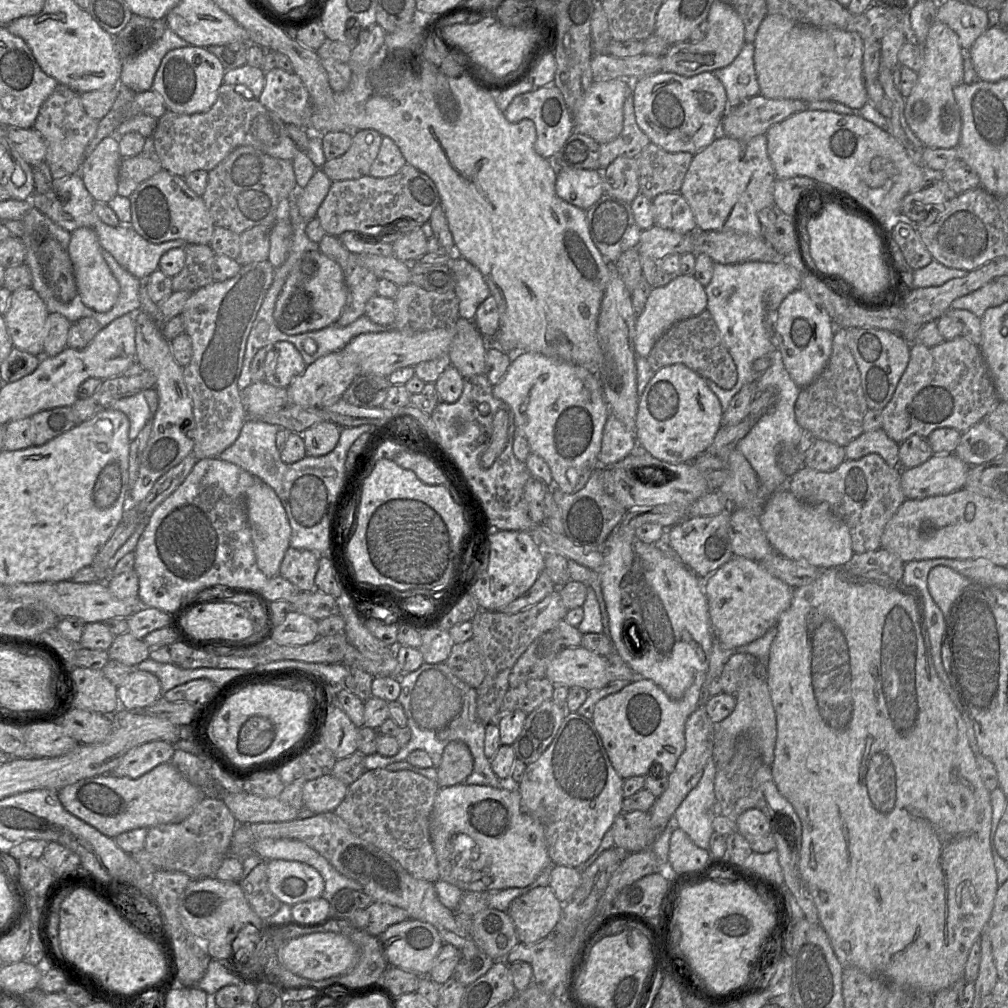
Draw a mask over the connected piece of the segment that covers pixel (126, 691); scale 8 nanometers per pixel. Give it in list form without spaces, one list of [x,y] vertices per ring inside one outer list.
[[[134,668],[122,685],[117,687],[120,708],[142,709],[162,697],[160,680],[148,671]]]

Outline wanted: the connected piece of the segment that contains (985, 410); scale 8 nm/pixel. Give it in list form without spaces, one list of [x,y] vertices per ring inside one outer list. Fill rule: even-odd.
[[[963,335],[933,347],[919,343],[910,344],[908,365],[891,400],[882,409],[881,428],[892,440],[902,443],[911,435],[928,437],[932,431],[939,428],[955,428],[961,433],[965,432],[982,421],[999,404],[999,396],[978,345]]]

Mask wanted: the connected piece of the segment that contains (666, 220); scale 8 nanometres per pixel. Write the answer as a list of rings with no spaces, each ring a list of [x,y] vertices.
[[[680,192],[659,194],[652,205],[654,225],[684,234],[697,230],[692,209]]]

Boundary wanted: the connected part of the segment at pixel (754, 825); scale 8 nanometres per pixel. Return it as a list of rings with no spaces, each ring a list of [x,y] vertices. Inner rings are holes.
[[[759,809],[744,811],[736,820],[736,831],[747,840],[753,852],[767,853],[776,849],[769,821]]]

